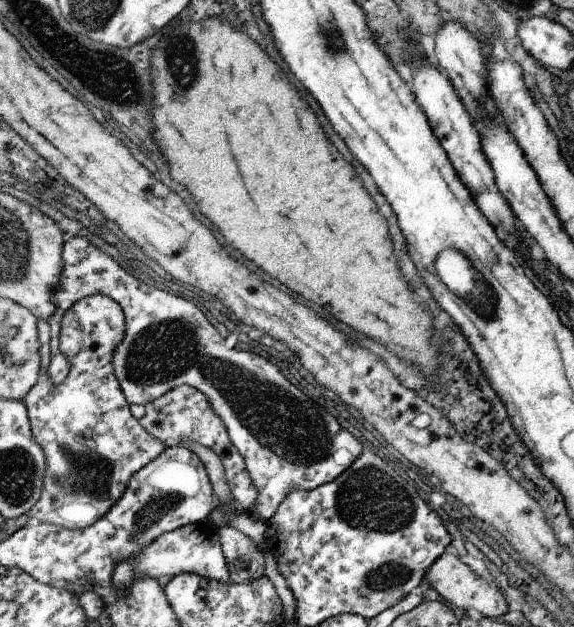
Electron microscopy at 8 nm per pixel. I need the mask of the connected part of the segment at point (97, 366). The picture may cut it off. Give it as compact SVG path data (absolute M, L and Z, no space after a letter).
M93 295L75 302L64 314L59 348L70 364L70 372L63 384L53 384L47 374L51 360L51 327L47 320L40 320L40 380L31 392L23 398L28 407L28 417L33 440L41 446L45 455L45 478L39 500L28 512L32 521L55 524L68 529L85 529L112 509L112 506L123 496L128 482L149 462L161 456L167 444L155 438L129 409L120 381L116 377L113 357L121 342L125 340L128 324L120 303L107 295Z

